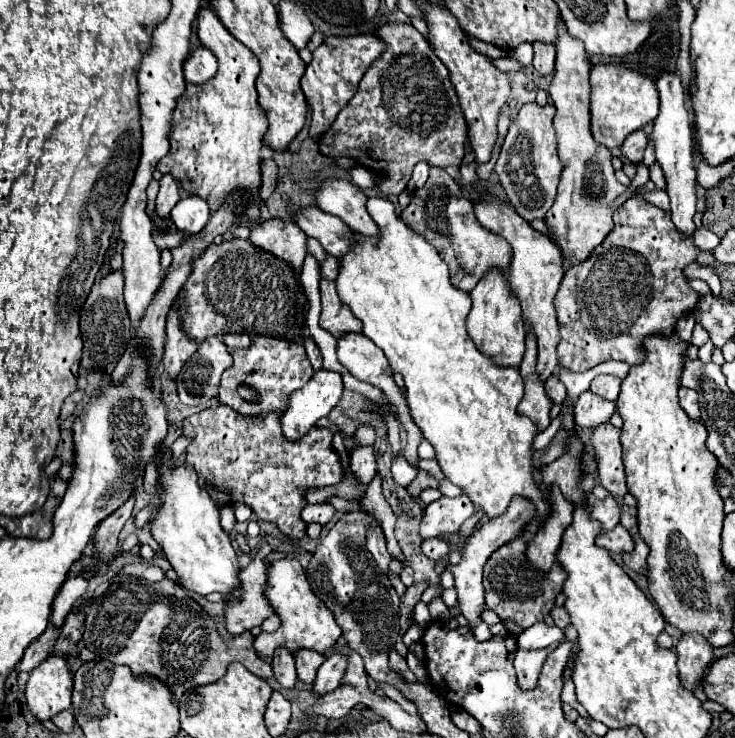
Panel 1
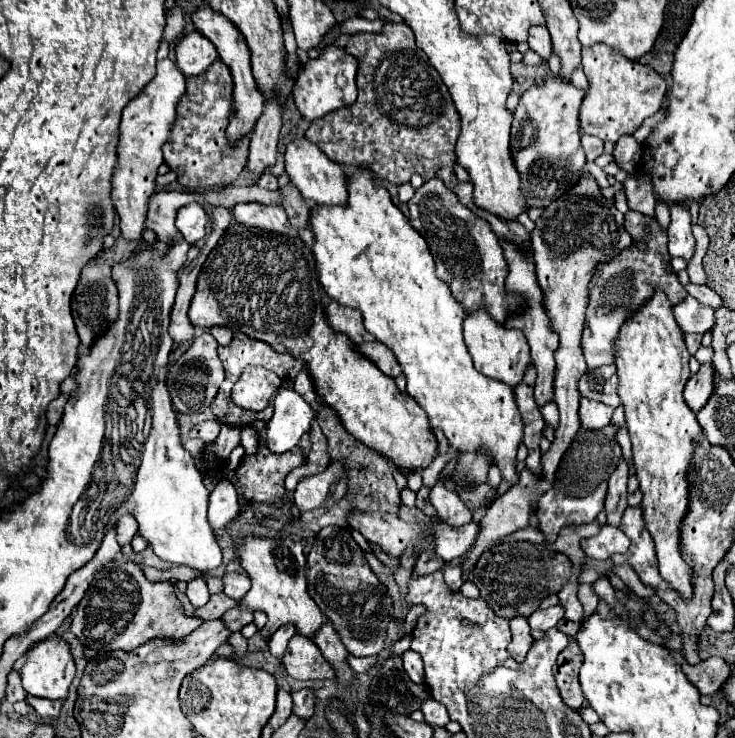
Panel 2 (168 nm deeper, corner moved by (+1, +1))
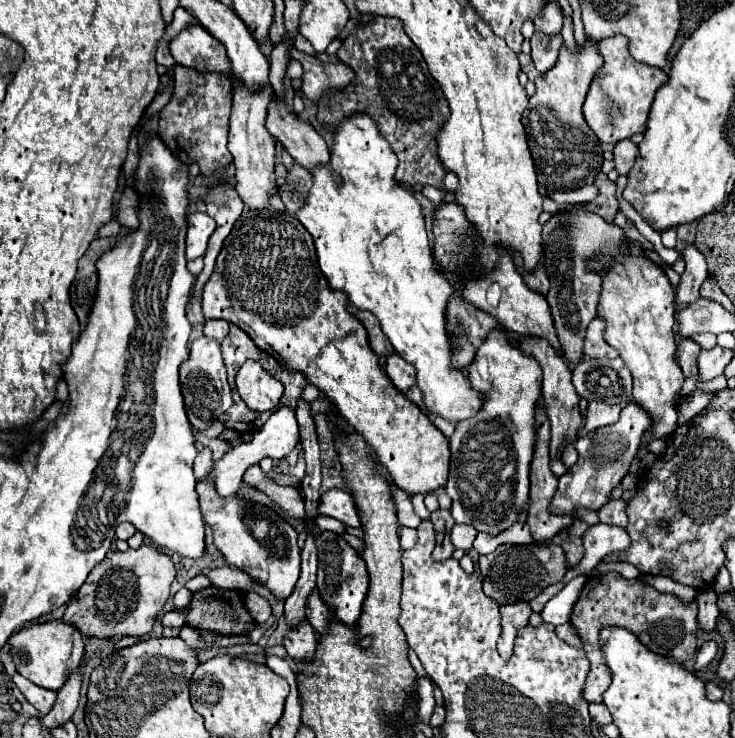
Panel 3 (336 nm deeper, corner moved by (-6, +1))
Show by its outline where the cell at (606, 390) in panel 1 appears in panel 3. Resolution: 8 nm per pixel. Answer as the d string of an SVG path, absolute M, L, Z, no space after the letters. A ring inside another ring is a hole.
M585 359L573 369L573 385L587 401L627 405L631 401L631 373L623 359Z

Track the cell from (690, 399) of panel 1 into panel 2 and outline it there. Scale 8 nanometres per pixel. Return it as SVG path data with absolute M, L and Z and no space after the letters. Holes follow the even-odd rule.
M702 363L700 371L688 379L686 389L684 389L684 399L686 399L688 407L694 413L698 413L698 409L702 409L706 405L706 401L712 397L714 389L716 389L714 367L712 367L712 363Z

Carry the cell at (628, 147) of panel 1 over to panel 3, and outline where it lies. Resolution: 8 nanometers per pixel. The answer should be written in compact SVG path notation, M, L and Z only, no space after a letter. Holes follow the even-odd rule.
M623 139L615 145L613 149L615 153L615 169L621 173L621 175L627 175L633 165L635 165L635 159L637 159L637 153L639 153L639 147L631 141L631 139Z

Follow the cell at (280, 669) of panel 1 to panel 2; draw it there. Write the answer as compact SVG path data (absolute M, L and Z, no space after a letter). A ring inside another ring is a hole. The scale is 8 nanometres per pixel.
M292 623L282 625L282 627L270 637L270 641L268 641L268 645L270 645L270 653L272 653L274 657L282 659L282 655L284 655L284 651L286 651L286 643L292 639L294 633L296 633L296 627L294 627Z

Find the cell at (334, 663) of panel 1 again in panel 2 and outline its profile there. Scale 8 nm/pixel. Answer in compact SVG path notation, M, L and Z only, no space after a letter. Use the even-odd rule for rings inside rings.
M308 689L296 691L296 693L292 693L292 699L294 699L292 713L298 719L308 721L312 717L312 713L314 713L314 695L312 695L312 691L308 691Z

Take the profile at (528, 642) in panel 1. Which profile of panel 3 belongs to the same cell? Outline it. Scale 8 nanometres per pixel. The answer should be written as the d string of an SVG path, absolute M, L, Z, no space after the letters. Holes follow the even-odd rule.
M577 575L573 581L569 581L565 585L565 589L559 591L545 605L545 609L541 611L543 621L551 623L551 625L565 625L565 623L569 623L569 617L573 613L573 605L577 603L577 597L579 597L583 585L585 585L585 577L583 575Z

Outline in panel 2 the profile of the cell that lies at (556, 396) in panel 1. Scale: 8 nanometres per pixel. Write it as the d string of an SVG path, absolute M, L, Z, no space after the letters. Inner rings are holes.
M556 403L546 405L546 409L542 409L542 417L552 429L556 429L558 427L558 407L556 407Z

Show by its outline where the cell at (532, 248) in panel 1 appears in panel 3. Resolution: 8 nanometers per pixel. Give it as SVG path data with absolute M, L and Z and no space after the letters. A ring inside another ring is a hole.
M519 337L519 347L523 351L527 351L529 355L533 355L543 369L543 407L545 407L549 421L551 421L549 449L551 449L551 459L555 459L563 453L567 443L575 441L577 431L583 425L583 417L579 417L579 409L577 409L579 395L577 395L577 391L573 389L573 383L571 383L571 369L567 367L565 359L541 337Z

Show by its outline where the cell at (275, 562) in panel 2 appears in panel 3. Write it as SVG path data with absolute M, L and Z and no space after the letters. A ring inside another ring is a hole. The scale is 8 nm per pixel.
M201 479L197 483L197 493L203 519L213 529L215 545L225 555L225 559L257 579L273 593L275 599L285 601L293 593L295 581L299 579L301 571L301 549L297 545L297 531L265 505L239 501L237 497L221 497L215 491L211 479Z

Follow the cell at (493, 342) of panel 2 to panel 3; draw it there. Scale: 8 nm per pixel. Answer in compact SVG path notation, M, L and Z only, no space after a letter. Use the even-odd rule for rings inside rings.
M499 327L489 331L467 371L473 389L485 395L485 403L475 417L461 421L455 427L451 437L451 469L445 483L445 493L453 499L451 513L457 523L467 523L477 531L497 535L517 521L521 505L525 505L529 499L529 463L535 441L535 403L541 395L541 367L537 361L533 361L533 357L525 357L525 353L521 353L521 349L511 343L509 333Z

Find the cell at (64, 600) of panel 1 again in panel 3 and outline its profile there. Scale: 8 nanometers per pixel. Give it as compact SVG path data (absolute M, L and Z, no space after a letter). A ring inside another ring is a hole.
M19 673L13 675L13 683L19 687L19 691L25 695L25 699L27 699L41 715L49 713L49 709L51 709L51 707L55 705L55 701L57 701L57 695L55 695L53 691L33 685L33 683L27 681L25 677L21 677Z

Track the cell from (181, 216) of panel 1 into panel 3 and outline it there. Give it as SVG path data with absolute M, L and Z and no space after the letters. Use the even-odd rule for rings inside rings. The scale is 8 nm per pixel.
M201 211L187 215L187 259L201 257L207 249L207 241L215 231L215 221Z

